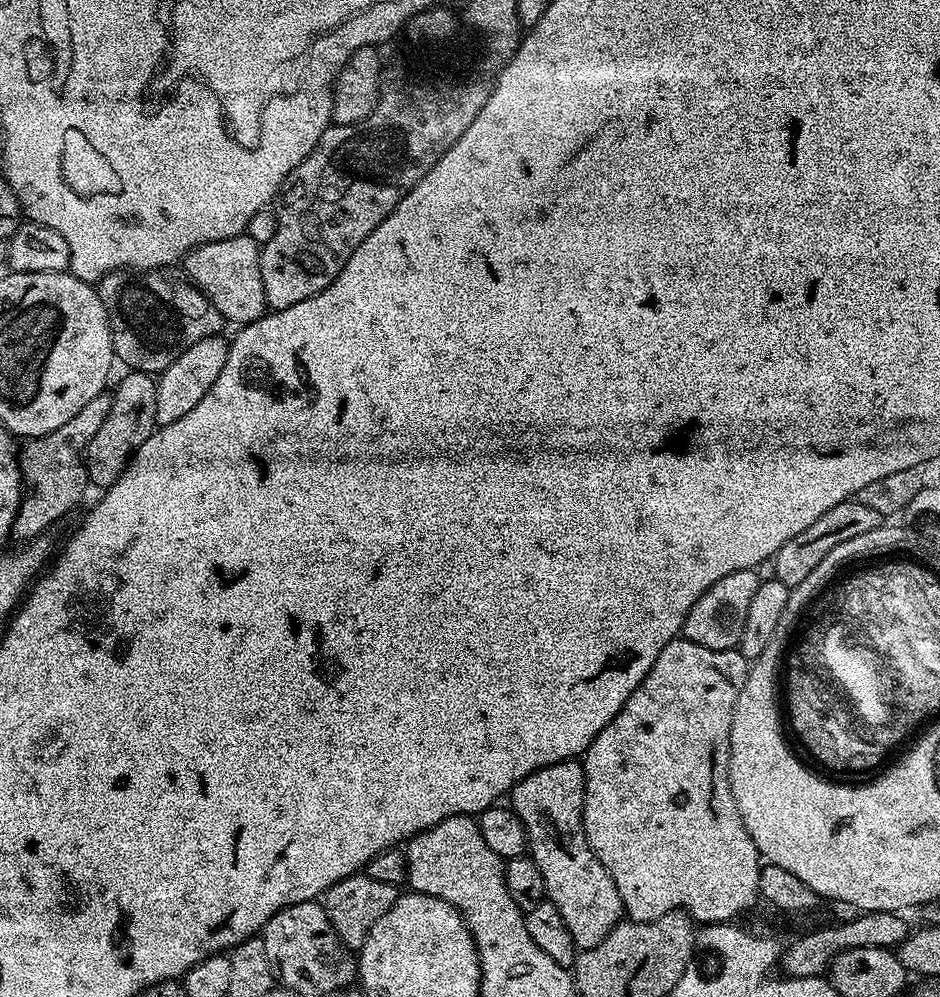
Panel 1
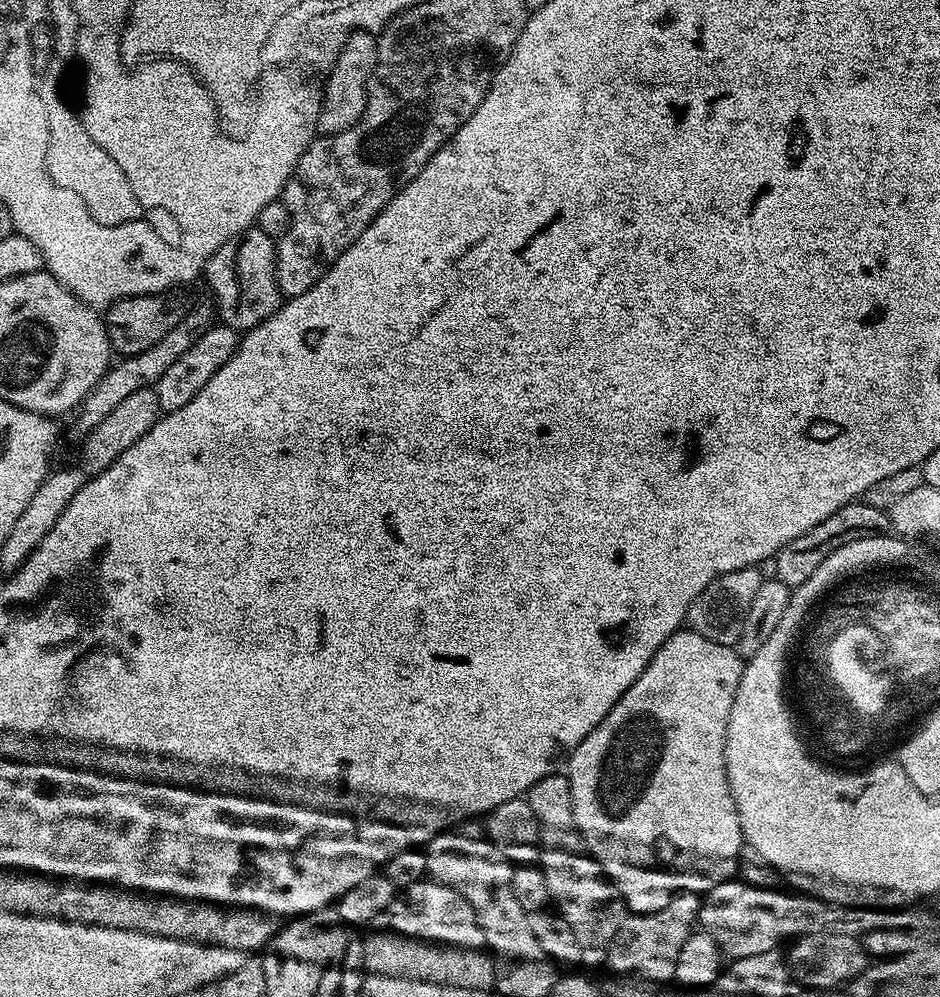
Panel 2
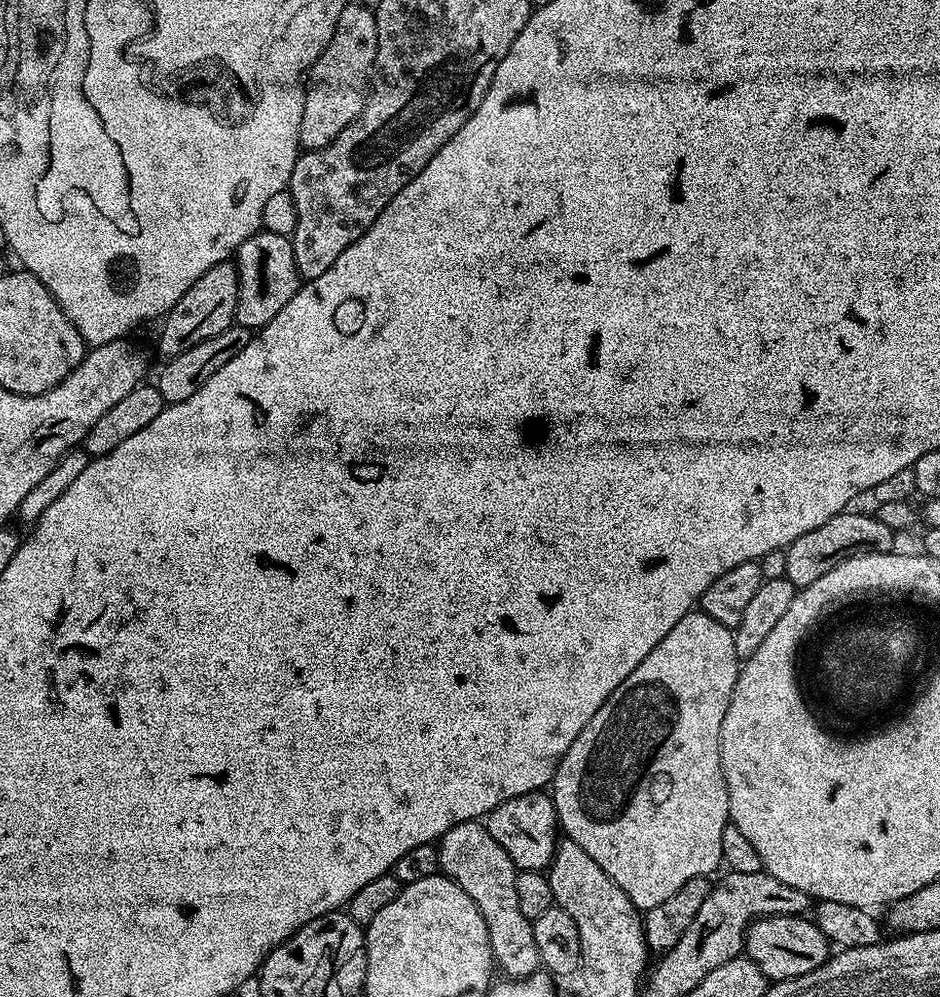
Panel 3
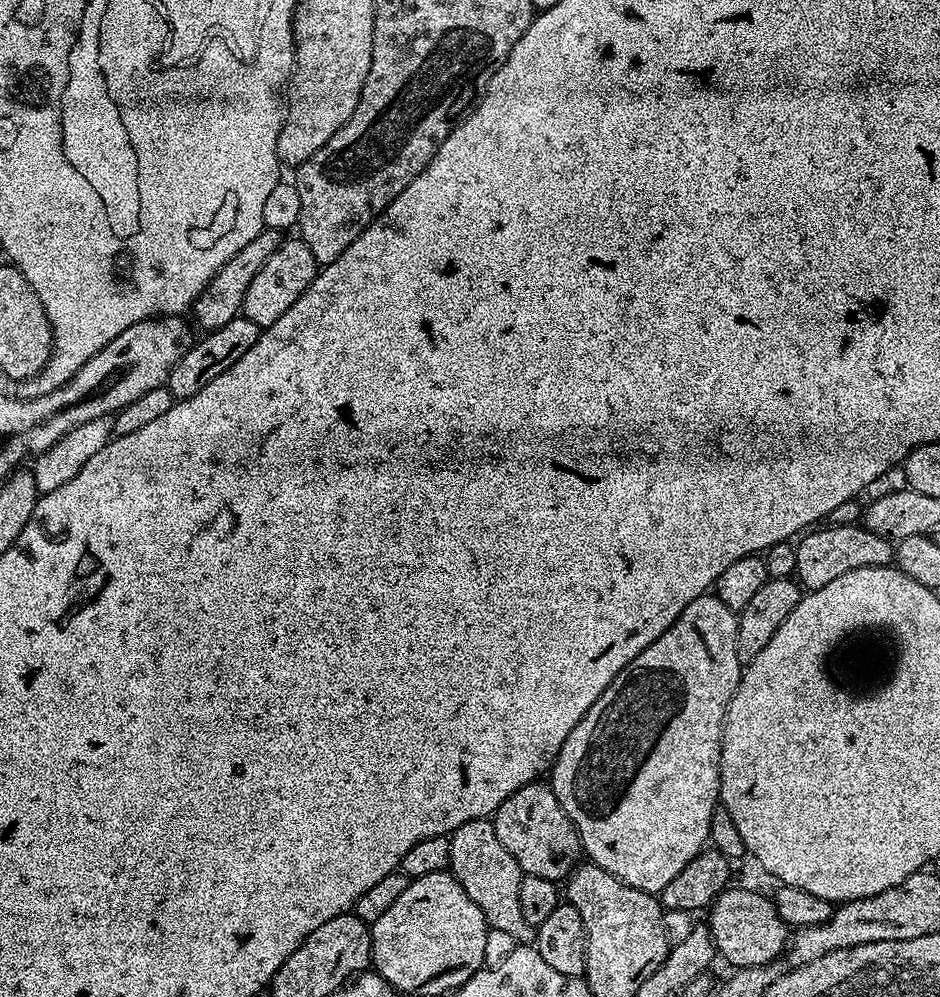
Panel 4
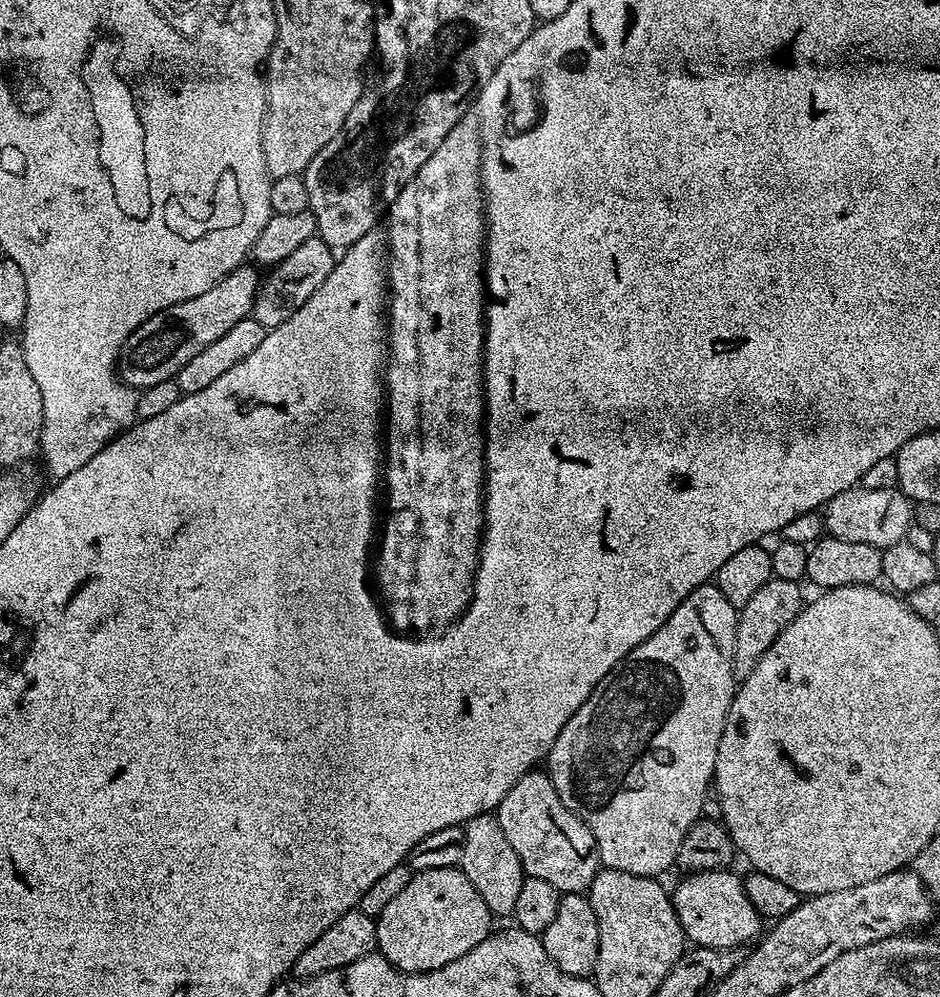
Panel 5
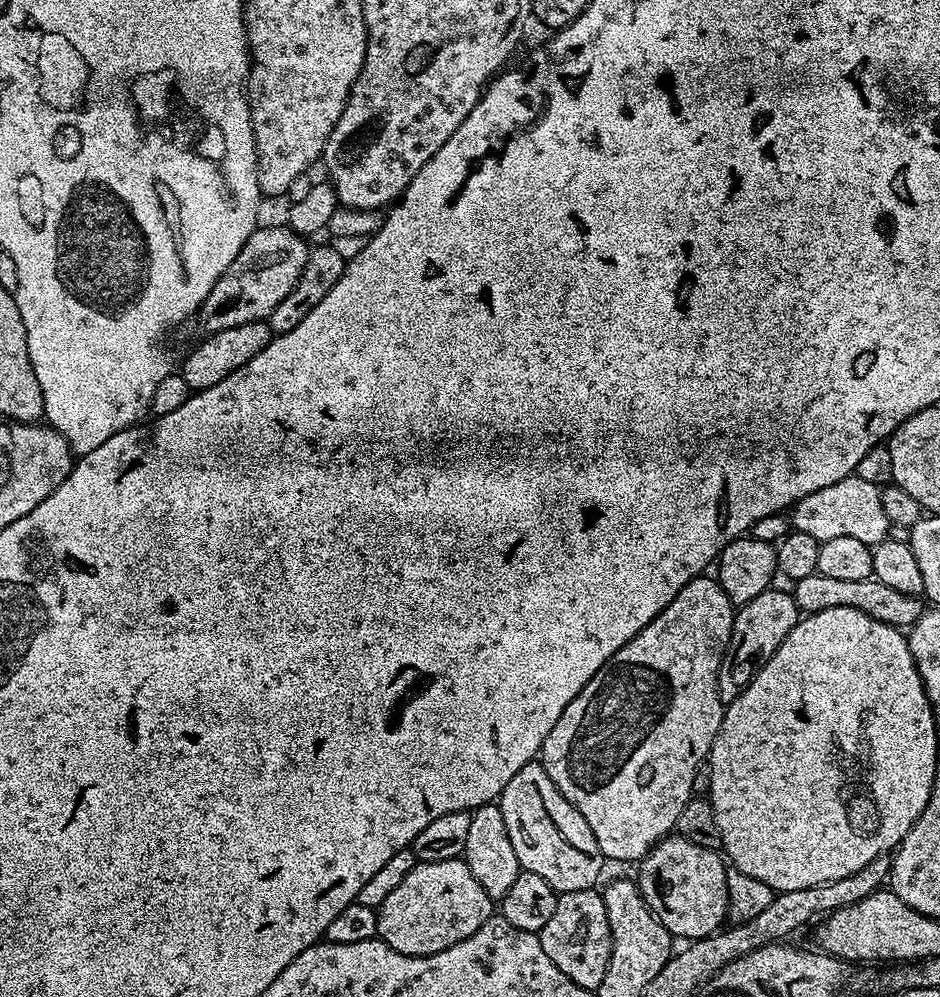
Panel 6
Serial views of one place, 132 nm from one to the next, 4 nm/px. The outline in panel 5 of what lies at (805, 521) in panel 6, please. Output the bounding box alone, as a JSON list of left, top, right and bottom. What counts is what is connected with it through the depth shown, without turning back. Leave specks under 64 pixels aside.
[822,487,914,550]

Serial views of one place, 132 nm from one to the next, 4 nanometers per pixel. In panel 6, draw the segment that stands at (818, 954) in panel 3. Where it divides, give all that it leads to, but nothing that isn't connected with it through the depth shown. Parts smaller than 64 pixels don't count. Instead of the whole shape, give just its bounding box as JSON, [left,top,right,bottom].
[639,834,729,941]

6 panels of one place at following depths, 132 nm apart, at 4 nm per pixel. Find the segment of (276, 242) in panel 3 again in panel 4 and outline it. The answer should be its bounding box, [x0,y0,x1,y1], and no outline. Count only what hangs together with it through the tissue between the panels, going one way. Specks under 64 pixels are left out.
[242,239,317,330]

